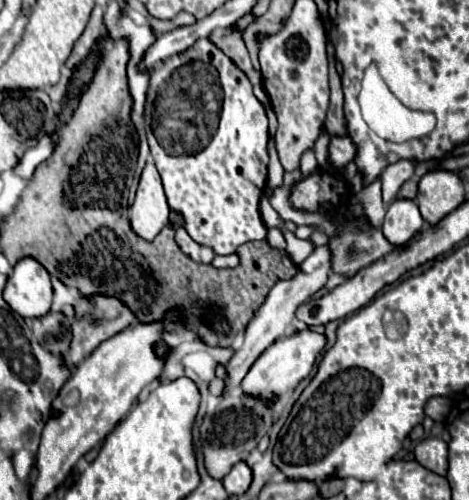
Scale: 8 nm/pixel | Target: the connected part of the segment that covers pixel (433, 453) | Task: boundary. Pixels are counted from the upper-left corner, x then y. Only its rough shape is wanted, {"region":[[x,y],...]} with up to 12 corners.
{"region":[[426,438],[414,448],[424,468],[440,476],[448,470],[448,444]]}

